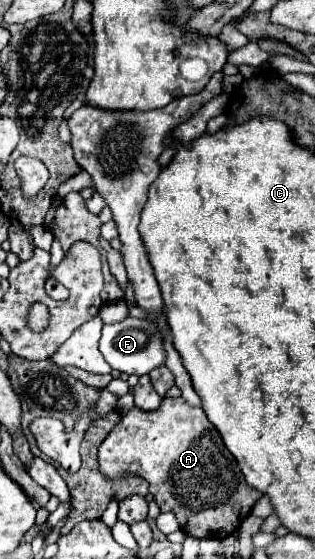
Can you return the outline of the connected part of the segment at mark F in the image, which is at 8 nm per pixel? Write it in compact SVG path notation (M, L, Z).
M127 316L121 322L113 322L113 324L103 326L99 350L111 368L125 372L125 374L137 374L137 376L149 374L151 370L163 366L167 360L165 336L163 336L161 328L157 324L153 324L151 320L131 318L131 316Z

